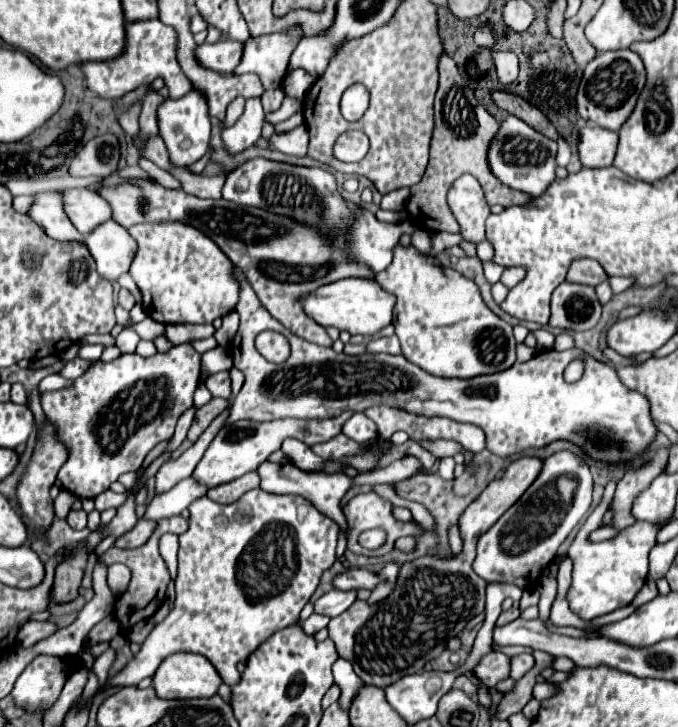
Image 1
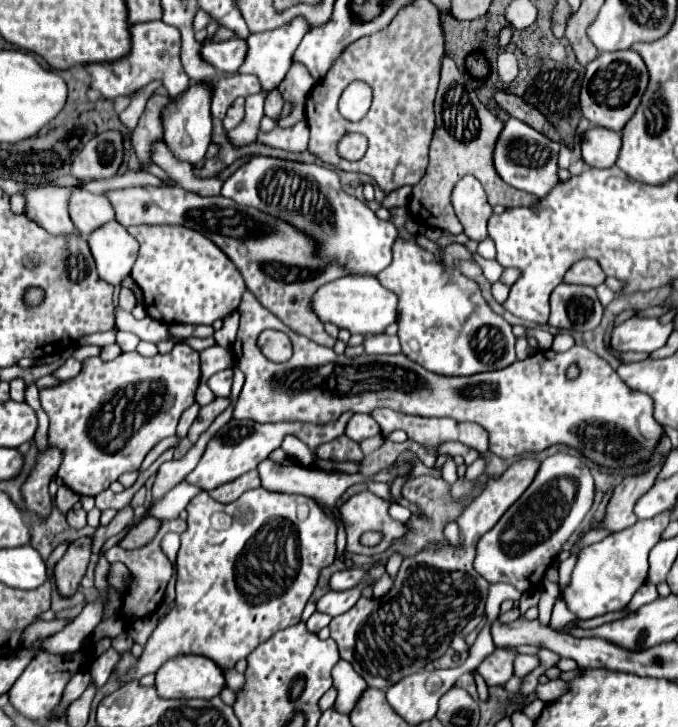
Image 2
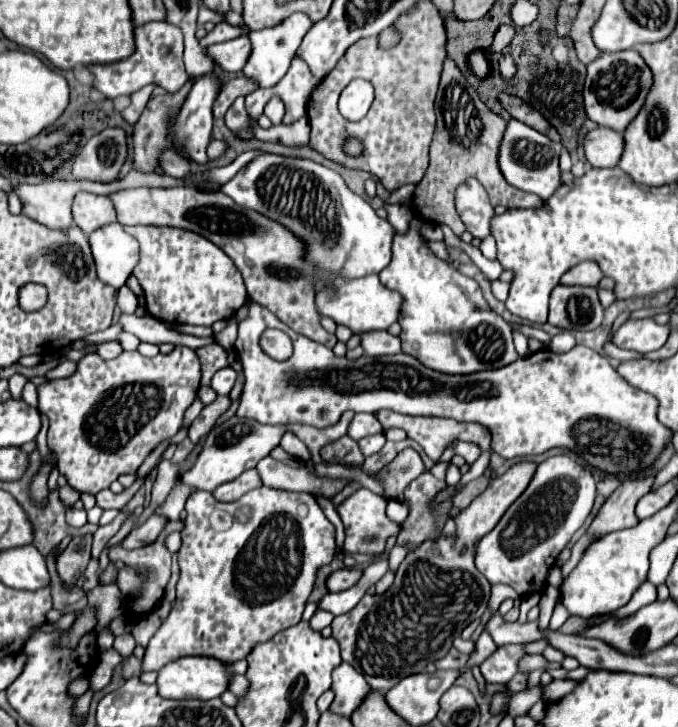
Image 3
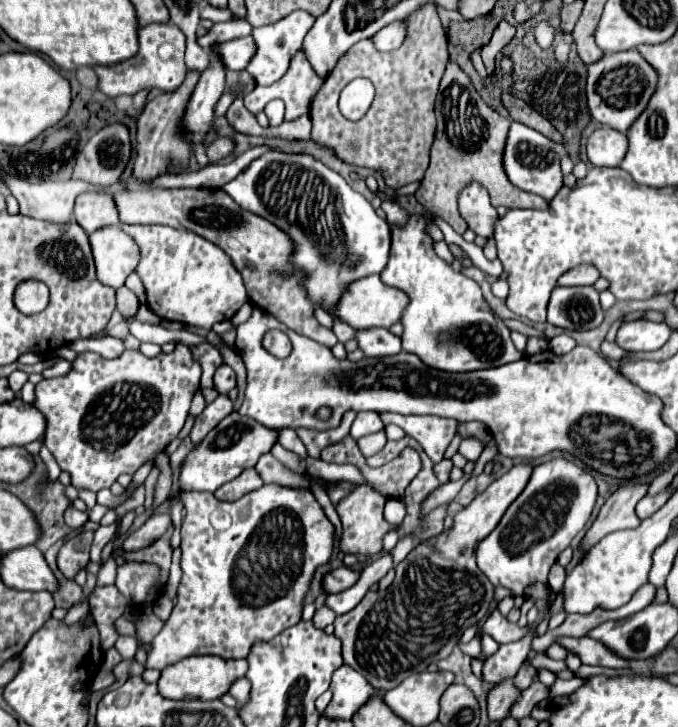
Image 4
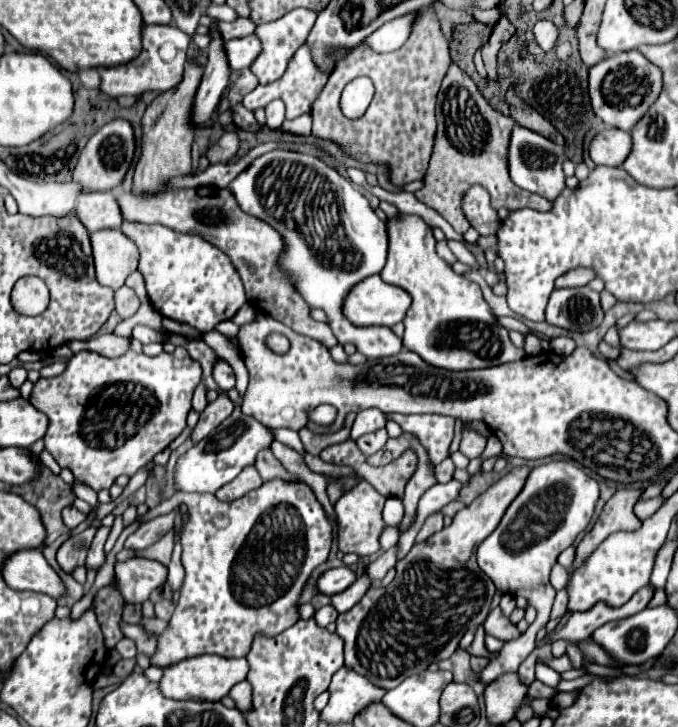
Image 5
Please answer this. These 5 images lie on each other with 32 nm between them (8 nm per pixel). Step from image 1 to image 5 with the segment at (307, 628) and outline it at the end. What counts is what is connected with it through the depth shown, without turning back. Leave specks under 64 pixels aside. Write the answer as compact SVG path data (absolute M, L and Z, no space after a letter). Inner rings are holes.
M322 606L320 610L316 610L314 620L316 620L316 624L318 624L318 626L326 628L330 622L334 622L334 620L336 620L336 616L338 616L338 612L336 612L332 606Z

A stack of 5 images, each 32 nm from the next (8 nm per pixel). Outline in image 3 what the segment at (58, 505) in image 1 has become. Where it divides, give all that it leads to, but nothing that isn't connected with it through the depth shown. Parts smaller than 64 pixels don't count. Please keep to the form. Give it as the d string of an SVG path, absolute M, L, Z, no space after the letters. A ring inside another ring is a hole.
M68 484L60 487L59 495L67 508L72 507L80 499L80 493Z

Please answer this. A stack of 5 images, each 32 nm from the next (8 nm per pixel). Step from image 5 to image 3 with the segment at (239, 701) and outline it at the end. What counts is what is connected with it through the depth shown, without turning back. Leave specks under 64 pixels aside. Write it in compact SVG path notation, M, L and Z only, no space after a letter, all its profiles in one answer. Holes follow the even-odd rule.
M234 674L234 676L230 678L228 690L232 690L232 692L236 694L236 698L244 696L244 694L248 692L248 680L246 680L246 676L238 676L238 674Z

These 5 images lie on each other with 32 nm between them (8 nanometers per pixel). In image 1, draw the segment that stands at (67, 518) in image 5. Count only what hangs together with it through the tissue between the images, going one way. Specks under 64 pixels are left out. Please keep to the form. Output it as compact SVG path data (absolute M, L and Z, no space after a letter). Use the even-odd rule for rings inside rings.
M72 510L72 512L68 514L66 522L68 522L74 530L82 530L82 528L86 528L86 512L84 512L84 510L78 510L78 512Z

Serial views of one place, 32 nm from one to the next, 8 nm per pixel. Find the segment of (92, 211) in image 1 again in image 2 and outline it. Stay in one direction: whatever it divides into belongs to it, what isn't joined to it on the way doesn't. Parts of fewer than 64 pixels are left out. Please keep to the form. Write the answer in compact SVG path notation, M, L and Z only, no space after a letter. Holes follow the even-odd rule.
M84 188L72 190L68 200L68 212L82 236L88 236L92 230L100 228L102 224L114 220L114 210L104 196L92 194Z

